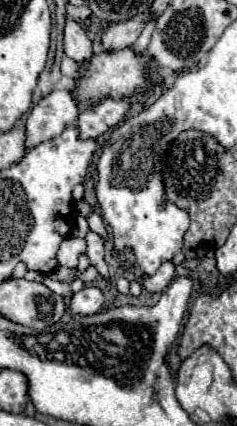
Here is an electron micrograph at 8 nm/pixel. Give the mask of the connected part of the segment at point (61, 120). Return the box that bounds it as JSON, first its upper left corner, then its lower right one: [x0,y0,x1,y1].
[26,89,78,147]

